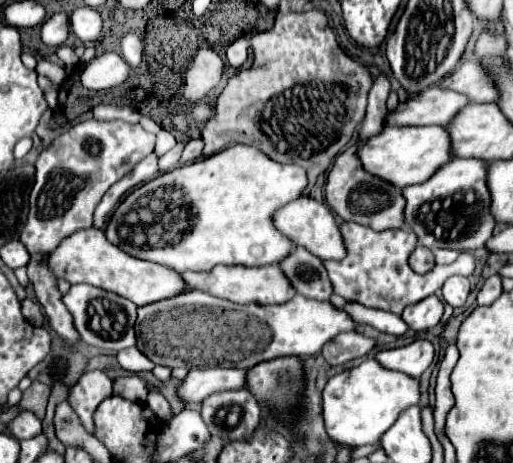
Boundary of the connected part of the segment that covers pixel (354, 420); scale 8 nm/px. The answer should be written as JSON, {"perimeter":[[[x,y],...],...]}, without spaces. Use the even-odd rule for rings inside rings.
{"perimeter":[[[374,358],[332,376],[322,392],[322,416],[326,434],[344,446],[376,444],[380,436],[396,422],[398,414],[410,404],[420,402],[420,384],[400,372],[382,368]]]}

